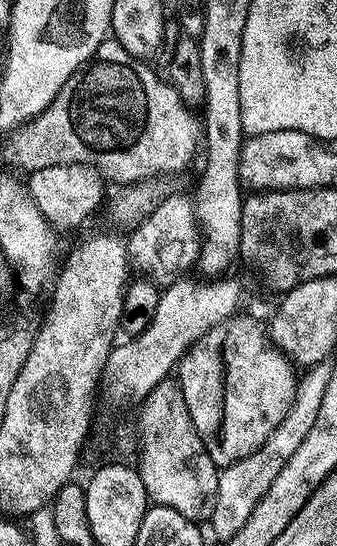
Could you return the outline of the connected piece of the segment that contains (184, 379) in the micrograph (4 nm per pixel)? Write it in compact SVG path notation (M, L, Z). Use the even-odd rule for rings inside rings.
M217 326L211 331L207 331L207 335L203 335L188 351L179 362L179 384L184 391L187 405L191 411L191 417L197 428L197 434L203 439L205 449L211 455L213 462L218 467L224 467L236 463L233 457L229 457L229 445L221 445L221 377L225 377L225 353L229 353L229 349L225 349L225 345L229 345L229 333L225 333L225 329L218 329Z

